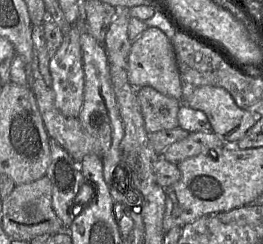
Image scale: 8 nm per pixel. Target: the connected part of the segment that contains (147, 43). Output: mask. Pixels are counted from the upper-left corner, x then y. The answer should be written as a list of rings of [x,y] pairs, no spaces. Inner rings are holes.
[[[148,27],[132,42],[127,58],[128,81],[133,88],[150,86],[160,93],[182,100],[180,74],[171,40],[157,27]]]

